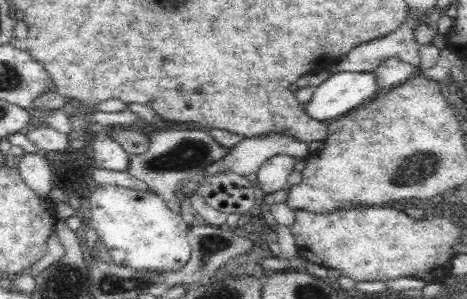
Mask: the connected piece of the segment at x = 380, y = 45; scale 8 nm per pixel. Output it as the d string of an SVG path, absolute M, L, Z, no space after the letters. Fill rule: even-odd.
M407 21L399 31L375 39L369 43L363 43L355 49L351 49L347 55L339 58L339 62L326 69L327 72L334 74L341 71L355 73L372 72L381 60L396 57L399 60L409 63L415 69L420 71L420 53L418 52L419 44L413 41L412 33L415 25Z

